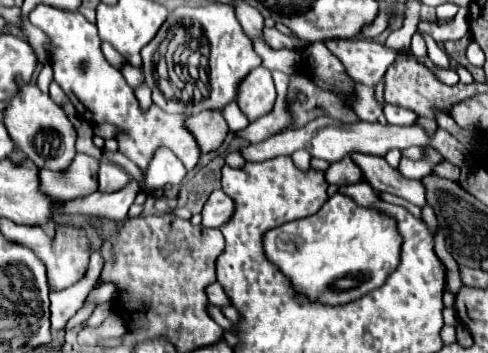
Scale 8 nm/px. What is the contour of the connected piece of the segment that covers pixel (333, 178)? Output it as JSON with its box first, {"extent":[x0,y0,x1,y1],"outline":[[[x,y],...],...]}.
{"extent":[325,157,363,185],"outline":[[[345,157],[337,163],[331,163],[329,169],[325,171],[325,177],[327,177],[327,183],[331,183],[331,185],[351,185],[351,183],[363,181],[361,169],[349,157]]]}

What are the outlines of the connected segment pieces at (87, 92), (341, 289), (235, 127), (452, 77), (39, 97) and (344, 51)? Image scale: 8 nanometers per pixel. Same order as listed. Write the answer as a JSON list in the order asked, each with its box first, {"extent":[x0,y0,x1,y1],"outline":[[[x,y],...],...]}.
[{"extent":[29,5,201,171],"outline":[[[37,5],[37,9],[29,13],[29,21],[51,37],[55,47],[55,83],[73,99],[79,115],[91,123],[111,123],[113,127],[119,127],[115,137],[119,143],[119,153],[127,155],[131,161],[145,169],[155,149],[165,145],[183,161],[187,171],[197,165],[201,151],[193,133],[185,127],[187,117],[169,115],[163,109],[157,109],[157,105],[151,105],[147,111],[143,111],[121,71],[103,57],[101,39],[93,23],[89,23],[81,13],[61,13],[61,9],[53,9],[49,5]]]},{"extent":[263,193,403,305],"outline":[[[335,193],[315,215],[271,229],[263,241],[269,261],[291,279],[293,287],[325,305],[351,303],[379,289],[397,269],[403,245],[391,215],[361,207],[343,193]]]},{"extent":[221,101,249,133],"outline":[[[235,101],[225,105],[225,109],[221,109],[221,113],[223,113],[223,117],[225,117],[225,121],[233,133],[237,133],[237,131],[245,129],[245,125],[249,125],[247,117],[243,115],[243,111],[239,109],[239,105]]]},{"extent":[417,59,459,85],"outline":[[[417,59],[417,61],[421,61],[425,67],[429,67],[443,83],[447,83],[447,85],[455,85],[455,83],[459,83],[459,75],[457,75],[457,71],[455,69],[437,69],[433,63],[431,63],[431,59]]]},{"extent":[3,83,77,171],"outline":[[[23,83],[19,93],[15,93],[3,111],[3,123],[9,131],[9,137],[13,139],[15,147],[27,153],[27,157],[39,167],[39,169],[51,169],[61,171],[67,169],[75,157],[75,141],[77,131],[65,111],[49,97],[49,93],[41,93],[41,89],[35,83]]]},{"extent":[325,37,397,87],"outline":[[[363,37],[329,39],[325,41],[325,47],[345,65],[349,77],[369,87],[375,87],[383,79],[385,71],[397,57],[395,49]]]}]

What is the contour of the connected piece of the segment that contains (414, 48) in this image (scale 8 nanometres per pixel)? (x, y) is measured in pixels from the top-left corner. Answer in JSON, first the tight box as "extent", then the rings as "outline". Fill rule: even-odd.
{"extent":[410,32,427,57],"outline":[[[416,32],[411,39],[410,49],[417,57],[427,56],[427,47],[423,37],[420,33]]]}

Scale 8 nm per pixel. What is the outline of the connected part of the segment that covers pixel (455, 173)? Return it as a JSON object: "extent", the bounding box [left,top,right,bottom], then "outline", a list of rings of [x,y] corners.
{"extent":[433,159,460,181],"outline":[[[443,159],[434,167],[433,173],[440,177],[457,181],[460,176],[460,168]]]}

